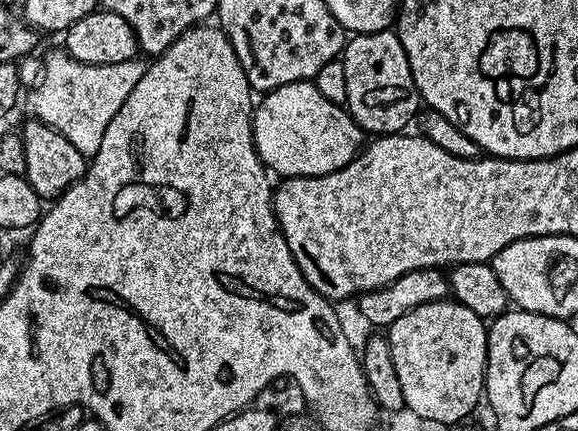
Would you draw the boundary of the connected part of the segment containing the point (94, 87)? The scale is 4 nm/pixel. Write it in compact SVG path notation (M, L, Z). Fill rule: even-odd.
M58 48L46 58L42 66L42 79L30 94L30 110L35 119L51 126L68 144L73 144L81 154L92 156L100 152L100 140L112 124L112 116L120 112L124 100L128 100L132 88L140 84L147 63L135 56L120 64L84 64Z

